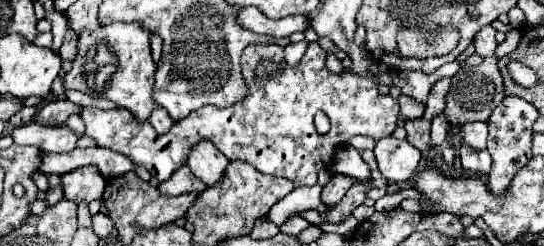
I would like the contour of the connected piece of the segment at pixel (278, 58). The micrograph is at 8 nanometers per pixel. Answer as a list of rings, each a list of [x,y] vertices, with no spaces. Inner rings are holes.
[[[275,43],[252,44],[245,48],[241,56],[241,69],[243,77],[247,83],[247,95],[237,101],[235,105],[229,107],[201,107],[183,121],[177,121],[173,129],[167,135],[157,135],[155,129],[145,121],[139,123],[127,109],[95,109],[95,107],[83,107],[81,109],[81,119],[85,123],[85,135],[91,137],[99,147],[117,151],[125,157],[129,157],[135,165],[145,167],[153,177],[159,181],[167,181],[175,169],[183,167],[187,163],[187,157],[193,149],[195,143],[201,139],[211,141],[229,161],[245,161],[253,165],[257,171],[267,173],[267,175],[277,175],[285,177],[295,183],[295,187],[305,187],[305,185],[315,185],[317,175],[321,169],[331,169],[335,153],[339,145],[347,143],[351,137],[358,135],[371,136],[376,141],[389,137],[397,125],[397,115],[399,115],[399,103],[391,95],[379,95],[377,87],[371,77],[359,77],[353,73],[331,73],[325,65],[327,53],[319,47],[319,43],[309,43],[303,59],[299,65],[289,65],[283,57],[283,47]],[[263,58],[271,59],[275,63],[275,73],[271,73],[269,81],[263,81],[263,85],[255,85],[255,69],[259,61]],[[317,111],[325,111],[331,119],[331,131],[327,135],[319,135],[313,125],[313,117]]]

